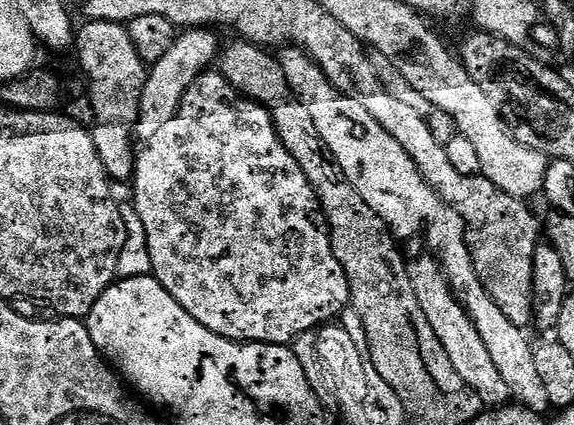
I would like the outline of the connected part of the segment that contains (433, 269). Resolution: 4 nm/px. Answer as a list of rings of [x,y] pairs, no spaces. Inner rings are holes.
[[[425,255],[419,261],[411,260],[410,282],[416,291],[416,299],[420,299],[420,307],[424,307],[424,315],[428,315],[428,323],[432,323],[432,331],[440,339],[444,351],[448,351],[448,359],[452,359],[452,367],[460,371],[460,377],[464,379],[476,395],[480,395],[483,406],[501,407],[511,400],[512,394],[508,383],[496,371],[496,363],[492,363],[492,355],[488,353],[488,347],[484,345],[484,339],[480,337],[480,331],[474,325],[474,320],[466,312],[466,308],[458,300],[455,292],[442,272],[442,266],[433,256]]]

